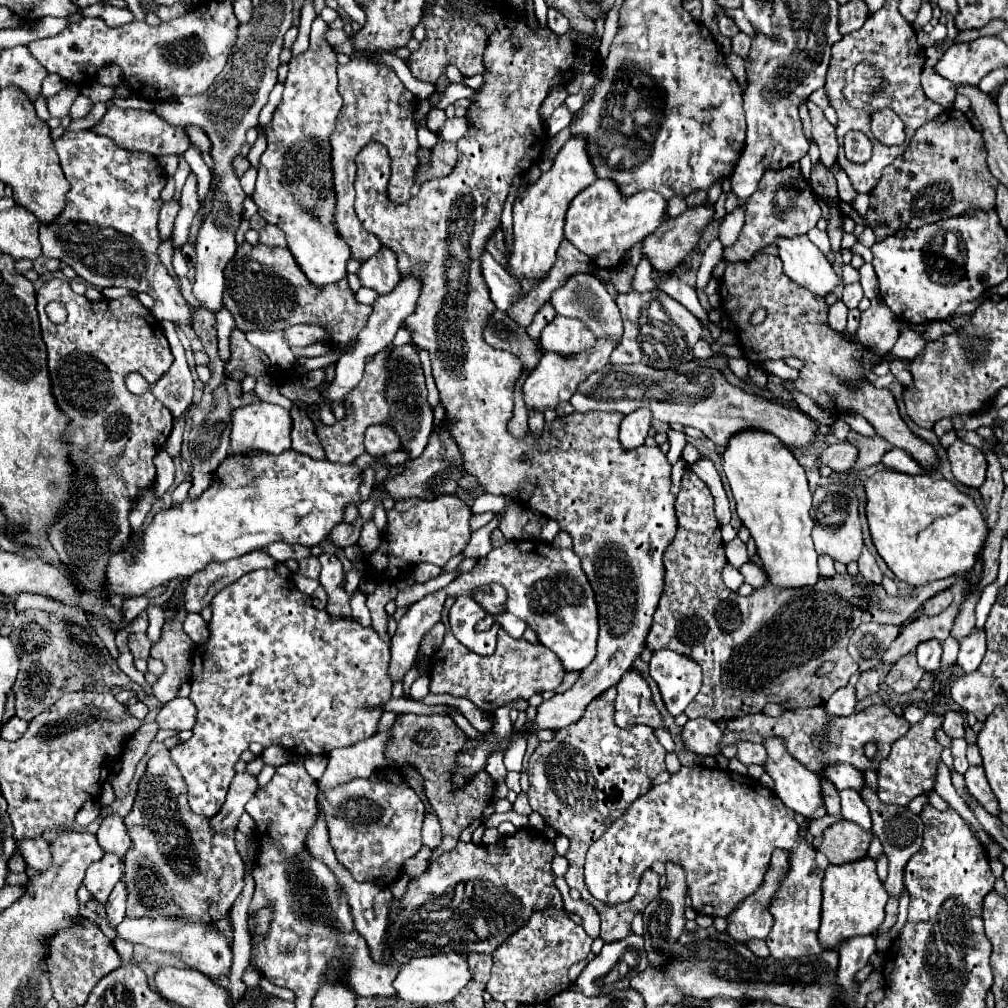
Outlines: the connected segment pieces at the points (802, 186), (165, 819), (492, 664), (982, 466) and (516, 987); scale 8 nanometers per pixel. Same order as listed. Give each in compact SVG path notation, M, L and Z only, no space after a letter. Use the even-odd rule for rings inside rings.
M799 162L789 164L787 168L779 170L765 170L757 192L747 200L747 220L743 226L743 232L739 236L739 242L733 244L731 248L725 248L723 256L729 262L739 262L739 260L749 260L757 250L761 250L767 244L773 244L777 236L799 236L807 234L811 228L821 218L821 206L811 190L811 186L803 180L799 172Z
M159 752L151 756L147 772L139 782L139 794L133 804L133 810L125 816L127 834L131 838L131 848L125 856L125 880L129 882L129 900L127 916L205 916L205 920L225 918L243 890L243 860L235 850L235 836L231 832L217 834L209 832L207 818L201 818L191 812L185 796L185 782L177 772L177 766L171 762L169 752Z
M447 628L443 646L431 656L431 686L429 690L435 694L451 694L471 700L477 708L485 714L493 714L499 706L517 700L517 698L531 698L533 694L541 694L547 690L555 690L565 676L565 668L561 660L545 648L543 644L529 644L527 640L519 638L513 640L507 632L499 632L497 636L497 650L491 656L479 656L467 650Z
M955 440L947 448L947 458L953 468L953 476L973 488L979 488L985 482L985 470L987 470L987 460L983 452L963 440Z
M563 909L557 911L560 916L553 916L553 912L537 912L521 932L515 932L497 952L493 952L493 972L487 982L487 992L493 996L493 1000L499 1002L509 1002L515 1000L519 1004L545 1004L549 1002L557 992L563 992L565 988L571 986L567 978L569 966L573 966L579 960L585 960L591 951L593 938L583 930L583 926L571 922L568 913Z

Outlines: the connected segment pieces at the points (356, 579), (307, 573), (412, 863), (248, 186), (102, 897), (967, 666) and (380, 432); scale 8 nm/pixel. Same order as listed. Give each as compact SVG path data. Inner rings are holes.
M351 570L347 573L345 578L346 579L345 591L348 594L349 598L353 597L355 591L359 587L362 578L363 575L355 570Z
M317 558L301 560L301 562L299 562L299 572L301 572L305 578L319 580L319 574L321 574L321 564L319 564L319 560L317 560Z
M423 846L413 858L409 858L409 860L405 862L405 868L403 868L403 870L405 870L411 878L421 876L421 874L425 872L425 868L429 866L429 856L431 856L431 850Z
M251 166L251 168L243 174L243 178L241 178L241 186L243 186L243 190L245 190L245 194L247 194L247 196L251 196L251 194L253 194L255 178L257 178L257 170L255 170L253 166Z
M105 854L101 860L93 862L87 868L83 884L87 886L87 890L97 902L105 904L105 900L109 898L113 886L117 884L121 876L123 876L123 862L117 860L117 856Z
M973 628L969 636L965 636L965 640L961 640L961 650L959 650L959 658L957 664L965 670L965 672L973 672L987 650L987 636L985 636L985 628Z
M373 424L365 430L365 450L371 456L381 456L393 450L399 450L399 436L385 424Z

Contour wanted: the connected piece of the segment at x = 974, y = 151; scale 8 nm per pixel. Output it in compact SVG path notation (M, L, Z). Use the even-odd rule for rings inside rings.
M951 108L941 112L941 116L933 122L921 126L913 134L909 148L897 156L889 168L885 168L877 188L871 192L867 216L860 216L843 200L839 205L845 216L851 217L857 224L875 226L877 220L883 220L897 230L913 230L949 216L959 216L969 208L993 210L997 184L997 178L987 168L987 152L981 134L971 126L961 110ZM885 196L891 204L885 204Z

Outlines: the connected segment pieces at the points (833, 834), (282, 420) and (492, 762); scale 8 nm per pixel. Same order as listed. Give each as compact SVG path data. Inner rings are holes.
M839 820L825 828L819 852L823 852L831 864L845 864L865 856L869 842L869 832L861 830L855 822Z
M253 402L247 406L241 406L233 410L233 426L231 426L231 454L237 452L273 452L281 454L283 450L291 448L291 428L293 428L293 418L291 410L271 404L271 402Z
M497 750L497 752L493 752L491 756L489 756L489 760L487 760L487 766L485 766L485 770L489 772L489 774L493 774L493 780L495 782L503 782L503 778L505 778L505 764L503 763L504 752Z

